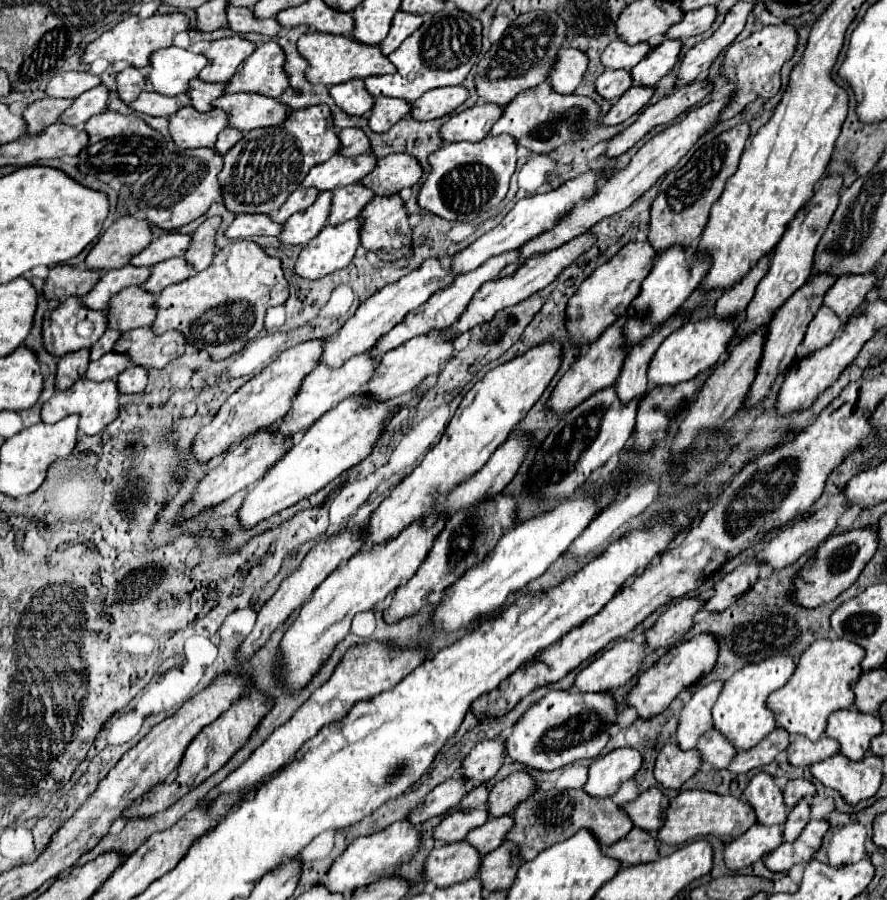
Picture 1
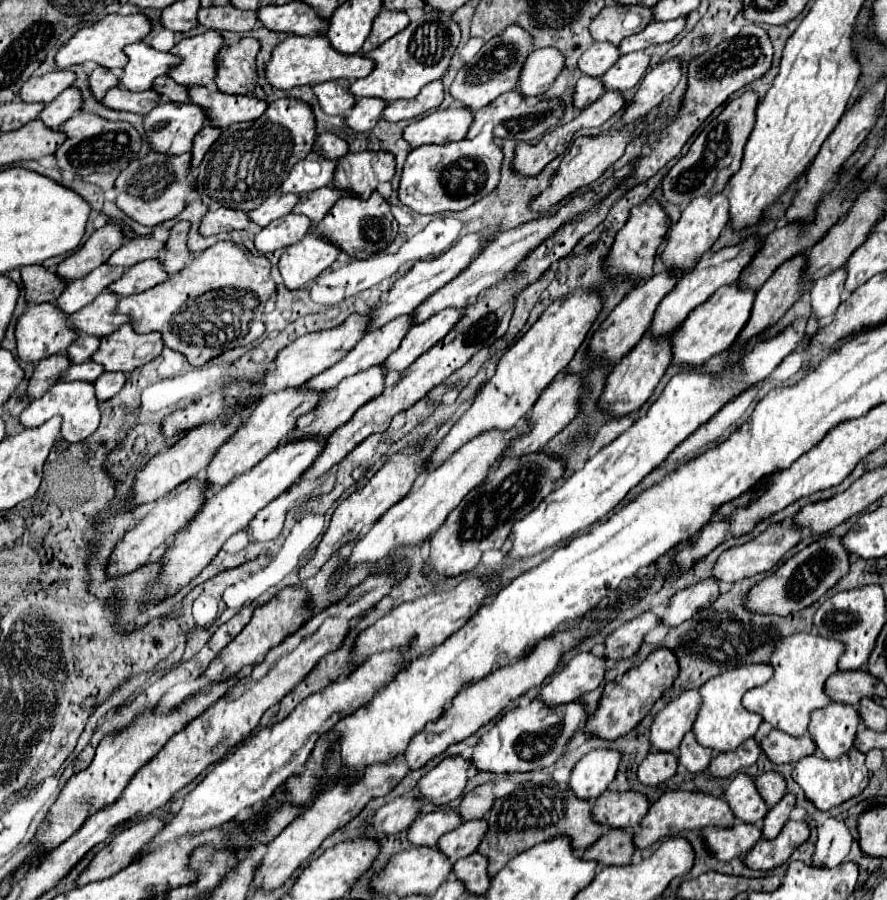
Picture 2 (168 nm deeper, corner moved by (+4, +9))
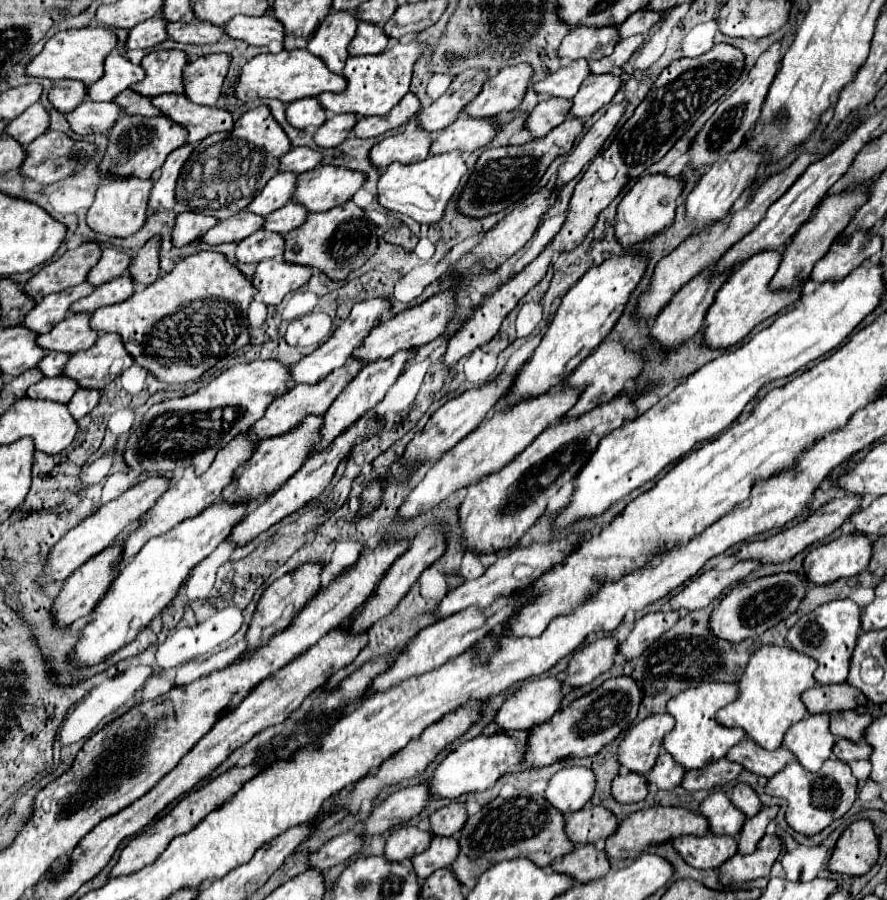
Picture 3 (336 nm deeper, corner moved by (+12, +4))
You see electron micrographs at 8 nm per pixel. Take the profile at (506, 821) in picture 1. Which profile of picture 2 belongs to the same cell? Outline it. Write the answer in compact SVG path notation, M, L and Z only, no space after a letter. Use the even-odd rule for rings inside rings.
M469 820L461 822L453 832L447 832L443 838L439 838L437 848L451 860L457 862L459 858L465 858L473 854L485 836L485 820Z

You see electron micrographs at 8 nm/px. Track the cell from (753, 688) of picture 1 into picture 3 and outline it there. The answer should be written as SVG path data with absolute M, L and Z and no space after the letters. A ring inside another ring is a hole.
M701 683L697 687L685 689L681 695L673 697L667 703L667 711L675 717L675 727L669 735L665 735L663 747L673 755L677 763L681 763L685 769L701 769L721 757L727 755L727 751L737 745L741 739L745 739L745 731L741 729L729 729L717 721L717 711L725 707L727 703L733 703L733 699L739 695L737 683Z

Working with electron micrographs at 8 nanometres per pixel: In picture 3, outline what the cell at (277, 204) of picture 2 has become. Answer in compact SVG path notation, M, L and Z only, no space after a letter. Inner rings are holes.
M245 209L225 221L219 221L201 239L207 241L209 245L217 245L217 243L225 243L225 241L241 241L241 239L253 235L255 231L259 231L261 223L265 223L265 217L253 215L251 211Z

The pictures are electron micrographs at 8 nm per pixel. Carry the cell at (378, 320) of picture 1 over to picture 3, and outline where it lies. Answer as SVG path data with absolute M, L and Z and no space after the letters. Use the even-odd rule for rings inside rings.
M279 359L233 365L209 385L187 397L153 405L125 445L125 463L141 473L149 471L163 475L183 471L185 467L195 467L197 473L203 473L221 447L261 419L277 395L287 393L285 371L289 371L289 365Z

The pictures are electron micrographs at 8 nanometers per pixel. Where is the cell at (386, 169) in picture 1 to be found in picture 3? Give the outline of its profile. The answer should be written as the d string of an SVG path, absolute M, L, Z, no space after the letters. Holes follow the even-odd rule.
M319 165L299 175L295 197L309 211L327 211L353 199L363 185L365 175L361 175L361 171Z

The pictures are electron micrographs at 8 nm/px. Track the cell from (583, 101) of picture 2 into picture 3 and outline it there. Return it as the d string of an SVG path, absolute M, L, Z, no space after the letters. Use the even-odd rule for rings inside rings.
M547 99L541 101L529 115L527 129L533 137L543 137L569 117L571 99Z

